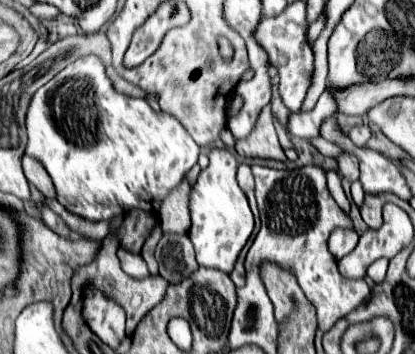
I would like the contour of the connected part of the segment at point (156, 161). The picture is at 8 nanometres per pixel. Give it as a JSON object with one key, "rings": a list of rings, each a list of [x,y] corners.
{"rings":[[[84,55],[70,63],[34,93],[26,115],[26,127],[26,153],[46,167],[54,181],[58,201],[68,211],[90,221],[112,219],[130,209],[158,213],[162,199],[180,185],[186,173],[198,163],[200,153],[194,139],[172,115],[154,113],[144,99],[116,93],[96,55]]]}

